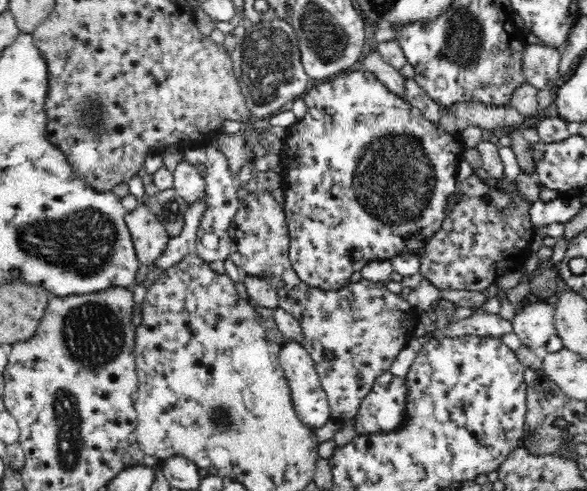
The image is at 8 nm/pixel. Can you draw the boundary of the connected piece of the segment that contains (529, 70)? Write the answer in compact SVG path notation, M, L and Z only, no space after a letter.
M523 44L522 74L537 89L551 89L559 72L562 52L545 44Z

